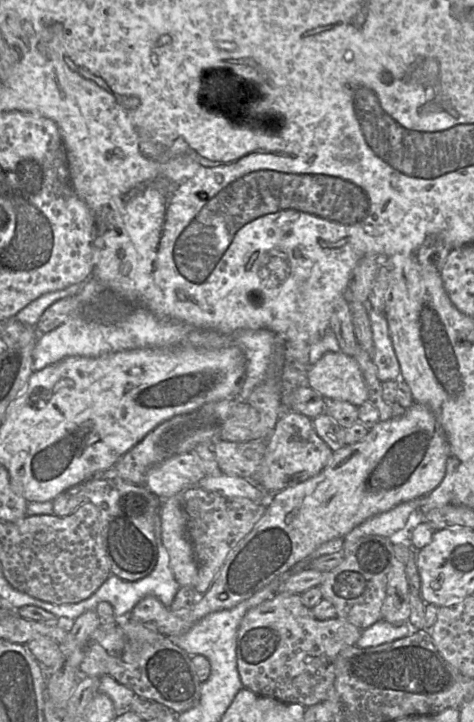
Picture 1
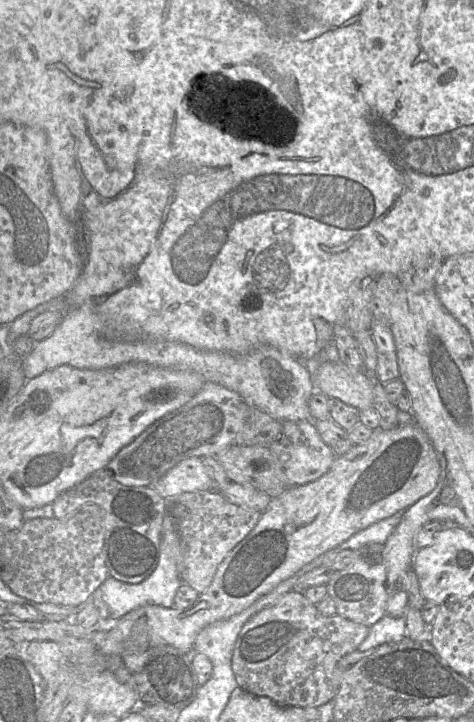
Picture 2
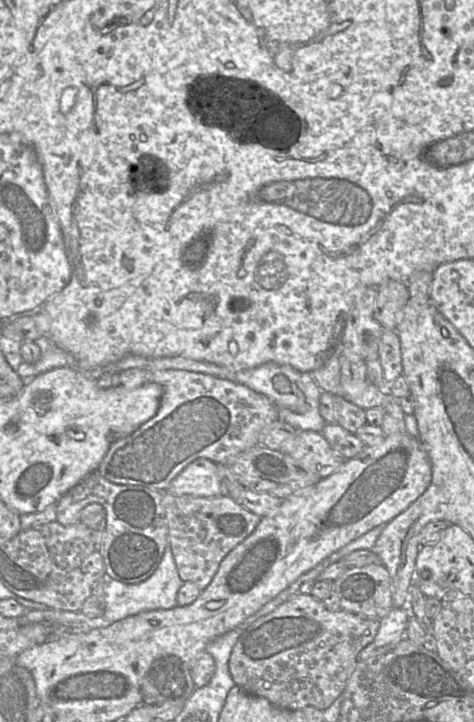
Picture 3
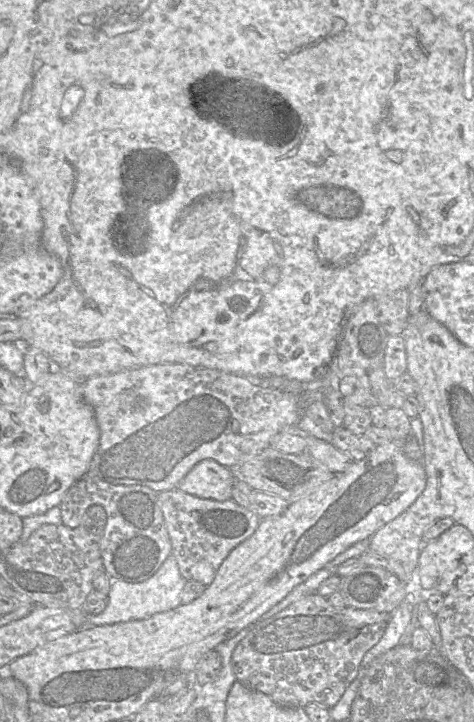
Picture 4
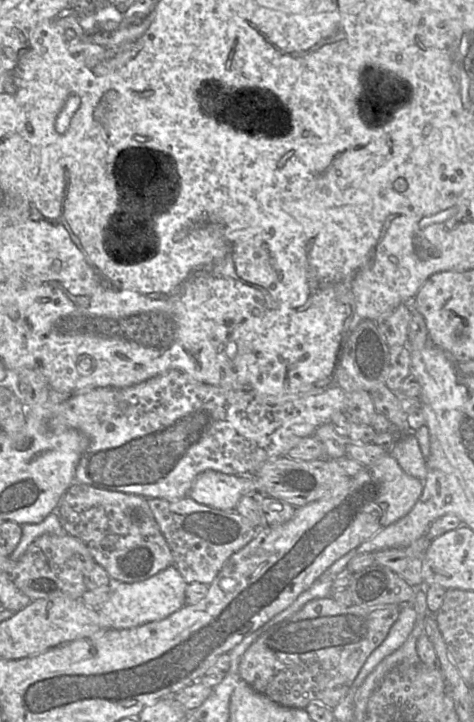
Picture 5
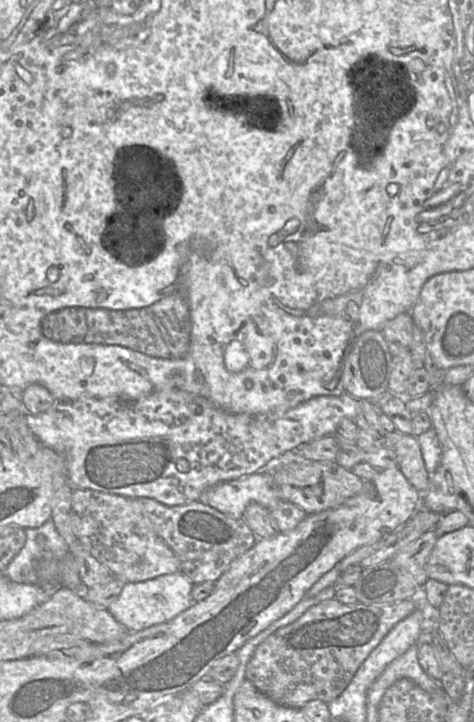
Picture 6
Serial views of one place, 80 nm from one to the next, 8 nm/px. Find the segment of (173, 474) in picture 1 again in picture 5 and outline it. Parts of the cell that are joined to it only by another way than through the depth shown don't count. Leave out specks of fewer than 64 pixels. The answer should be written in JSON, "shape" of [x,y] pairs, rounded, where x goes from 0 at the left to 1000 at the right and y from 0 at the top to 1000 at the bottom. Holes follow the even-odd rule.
{"shape":[[[435,651],[414,661],[397,687],[422,698],[489,706],[511,687],[538,681],[538,665],[530,658],[483,658]]]}

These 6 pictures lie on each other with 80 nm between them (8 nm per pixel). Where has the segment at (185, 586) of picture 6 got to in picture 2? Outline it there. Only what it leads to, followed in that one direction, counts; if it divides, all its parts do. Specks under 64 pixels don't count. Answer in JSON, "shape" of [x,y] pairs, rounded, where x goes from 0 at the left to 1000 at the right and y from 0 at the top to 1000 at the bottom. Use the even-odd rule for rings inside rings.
{"shape":[[[342,747],[333,781],[308,802],[289,809],[274,809],[230,798],[209,816],[232,842],[232,856],[253,857],[274,846],[310,837],[327,837],[350,842],[367,839],[369,823],[384,807],[371,777],[363,771],[354,755]]]}

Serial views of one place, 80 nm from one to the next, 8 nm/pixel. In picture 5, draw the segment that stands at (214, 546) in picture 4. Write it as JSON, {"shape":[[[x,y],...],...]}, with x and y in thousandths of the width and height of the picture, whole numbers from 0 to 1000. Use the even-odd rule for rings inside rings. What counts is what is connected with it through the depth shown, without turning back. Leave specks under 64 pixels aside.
{"shape":[[[399,687],[378,693],[312,690],[314,702],[335,731],[359,756],[367,781],[395,809],[422,806],[443,810],[473,780],[519,756],[542,733],[496,705],[466,706],[422,698]]]}

